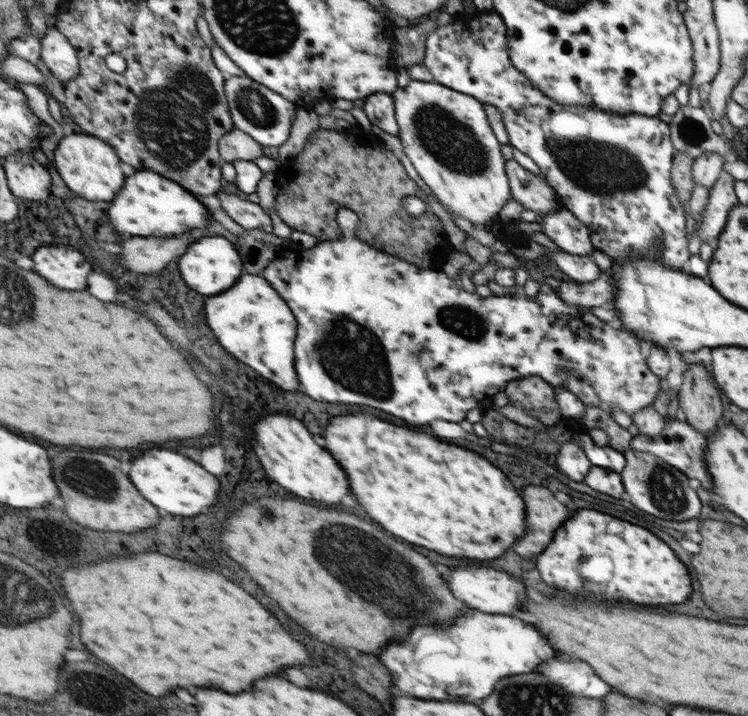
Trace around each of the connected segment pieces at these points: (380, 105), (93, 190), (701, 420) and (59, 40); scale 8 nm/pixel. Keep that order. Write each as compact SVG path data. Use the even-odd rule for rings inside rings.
M389 93L369 94L363 100L363 112L370 124L375 124L387 134L398 136L398 126L394 117L394 102Z
M67 132L54 150L56 169L73 195L85 200L111 202L125 184L125 172L121 170L121 158L108 142L87 133Z
M687 364L678 390L679 415L701 435L711 435L721 418L721 400L703 364Z
M56 26L49 28L43 37L41 58L51 74L63 84L81 73L77 49Z

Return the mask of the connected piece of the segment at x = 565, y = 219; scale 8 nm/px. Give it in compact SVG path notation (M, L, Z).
M563 207L537 217L537 223L541 233L567 254L589 256L594 250L585 226Z

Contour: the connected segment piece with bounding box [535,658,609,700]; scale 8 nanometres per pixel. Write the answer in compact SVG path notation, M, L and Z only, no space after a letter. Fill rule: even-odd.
M559 658L547 659L537 665L535 672L545 676L555 686L573 696L583 696L592 699L601 699L609 693L609 686L605 686L593 670L581 662L581 660L559 660Z

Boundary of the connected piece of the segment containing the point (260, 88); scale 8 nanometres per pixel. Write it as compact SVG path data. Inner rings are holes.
M243 76L227 77L226 94L229 100L229 110L233 114L235 129L247 132L259 144L268 146L273 150L289 140L291 124L296 117L297 106L294 102L287 100L285 96L281 96L277 92L273 92L264 84Z

